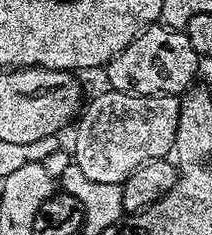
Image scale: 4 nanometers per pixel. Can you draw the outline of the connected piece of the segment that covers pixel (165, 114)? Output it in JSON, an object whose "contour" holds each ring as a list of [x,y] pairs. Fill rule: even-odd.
{"contour":[[[104,91],[84,105],[72,129],[71,160],[92,182],[120,185],[143,162],[164,160],[173,152],[181,102],[176,96],[125,96]]]}

